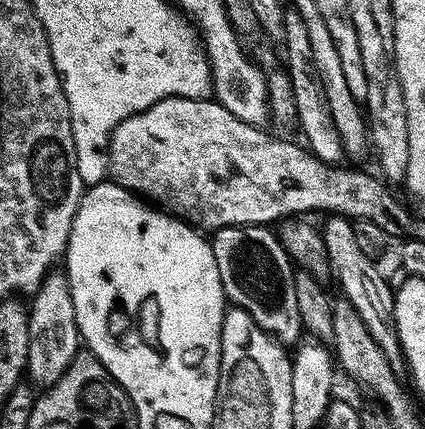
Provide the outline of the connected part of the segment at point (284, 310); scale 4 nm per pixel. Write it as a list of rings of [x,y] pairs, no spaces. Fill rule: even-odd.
[[[231,225],[215,230],[210,244],[214,263],[218,263],[225,298],[235,308],[246,310],[254,323],[281,345],[295,346],[301,340],[302,326],[298,298],[294,295],[294,262],[284,250],[279,236],[263,225]]]

